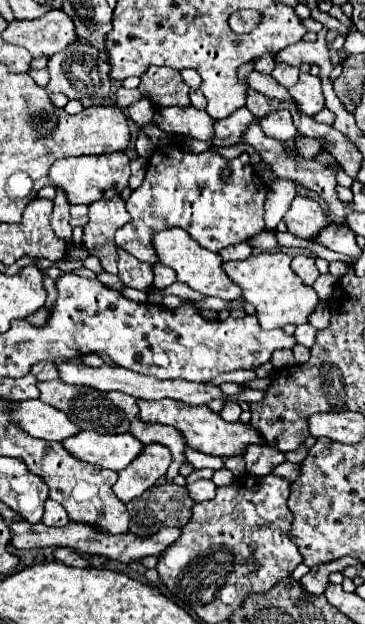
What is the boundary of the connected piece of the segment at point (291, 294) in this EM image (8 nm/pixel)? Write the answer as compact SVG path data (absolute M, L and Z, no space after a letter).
M263 251L259 255L251 255L245 261L229 261L225 263L225 273L231 277L233 283L237 283L243 289L243 299L255 305L263 329L277 329L287 323L293 325L307 323L309 315L321 301L317 291L313 291L313 287L305 285L295 275L295 271L291 269L291 257L281 251L273 253Z

